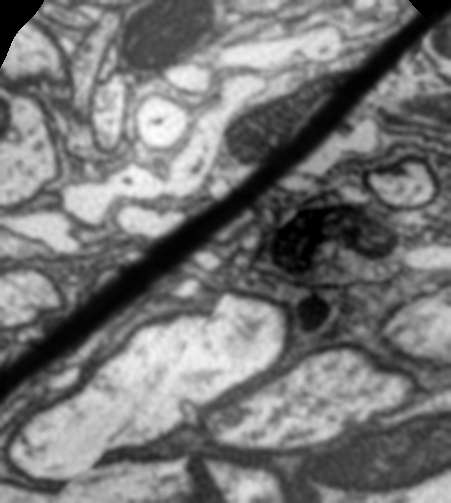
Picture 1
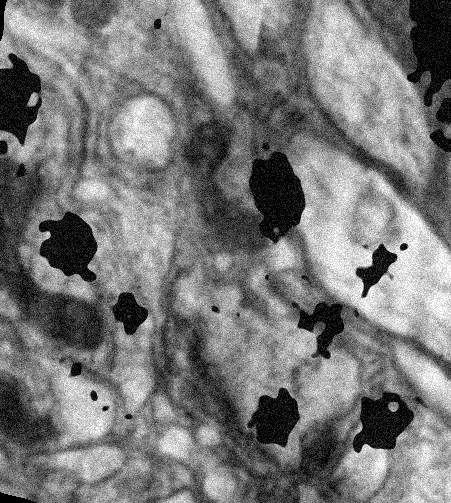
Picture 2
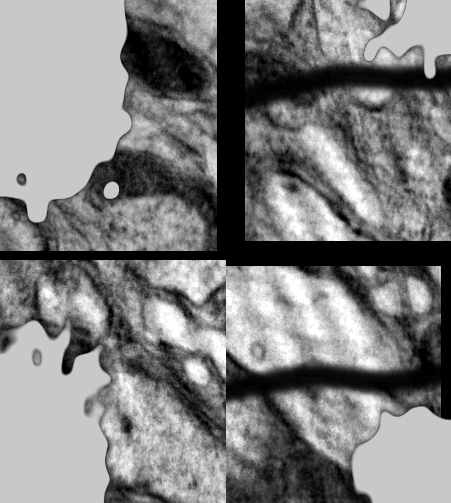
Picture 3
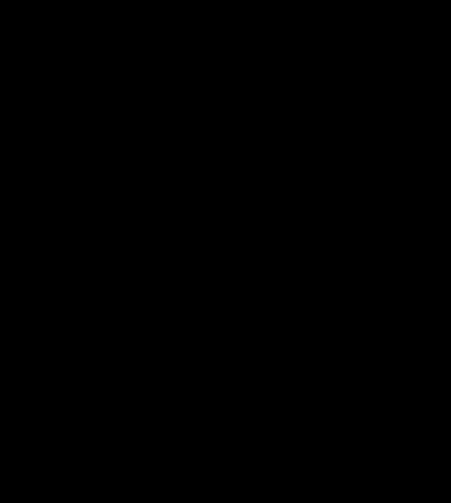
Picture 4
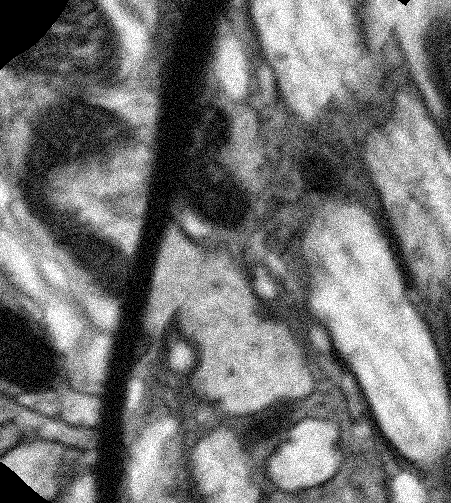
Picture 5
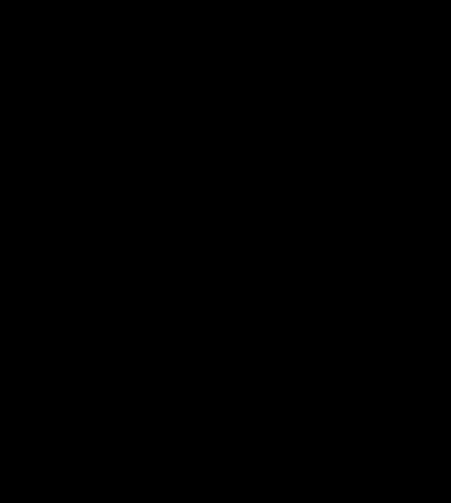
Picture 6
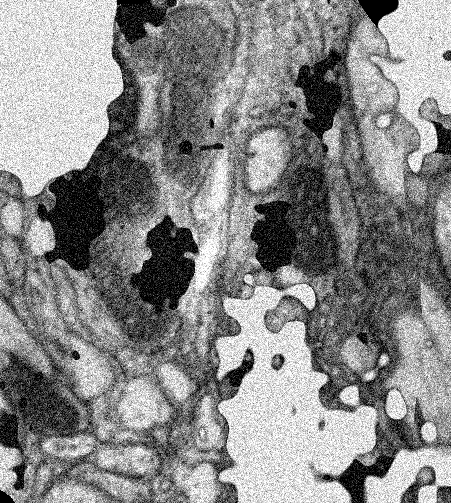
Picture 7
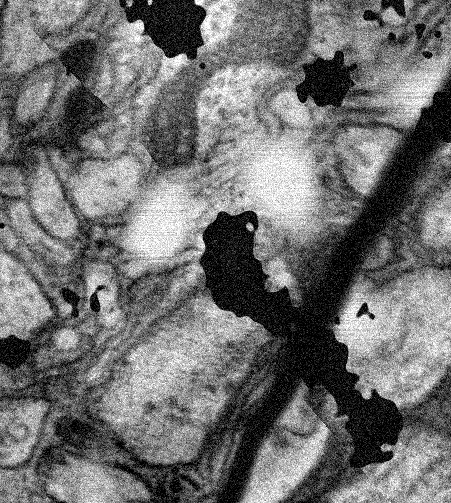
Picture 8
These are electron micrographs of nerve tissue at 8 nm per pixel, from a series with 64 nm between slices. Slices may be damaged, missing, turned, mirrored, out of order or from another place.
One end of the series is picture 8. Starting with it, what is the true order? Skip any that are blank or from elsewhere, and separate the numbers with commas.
8, 2, 3, 1, 5, 7

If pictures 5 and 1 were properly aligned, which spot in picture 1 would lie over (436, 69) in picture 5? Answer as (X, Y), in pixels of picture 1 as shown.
(422, 426)

